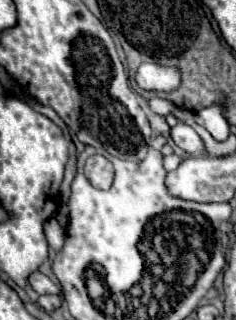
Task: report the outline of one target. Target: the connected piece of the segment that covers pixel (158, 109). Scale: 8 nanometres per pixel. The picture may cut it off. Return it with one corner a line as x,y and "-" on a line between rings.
151,98
149,100
149,108
155,112
155,114
161,114
161,116
167,116
169,112
173,112
173,104
169,100
163,100
163,98

